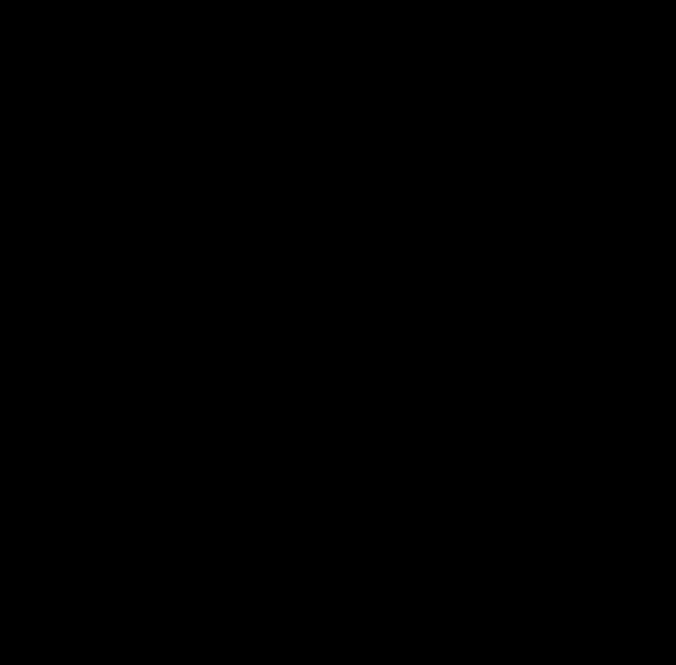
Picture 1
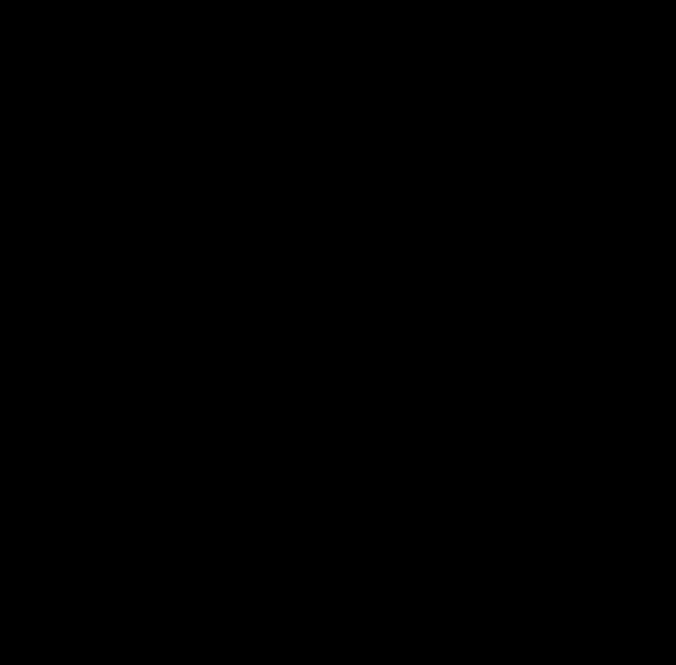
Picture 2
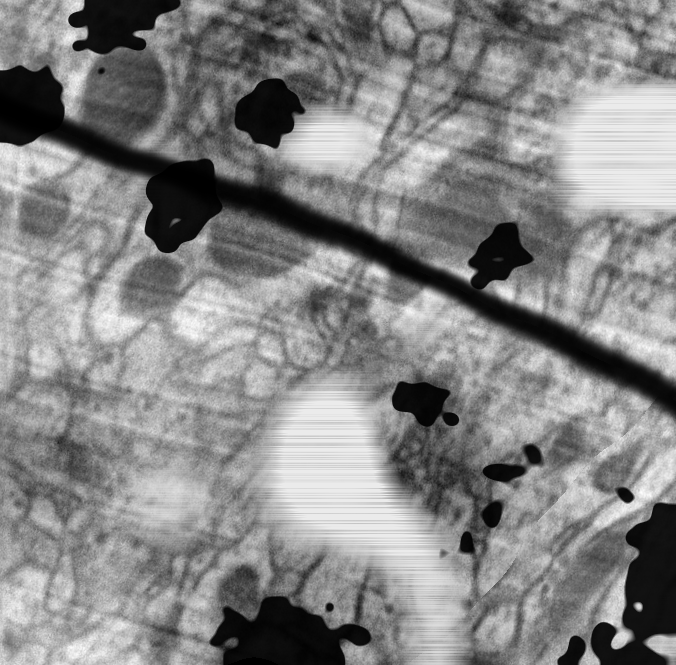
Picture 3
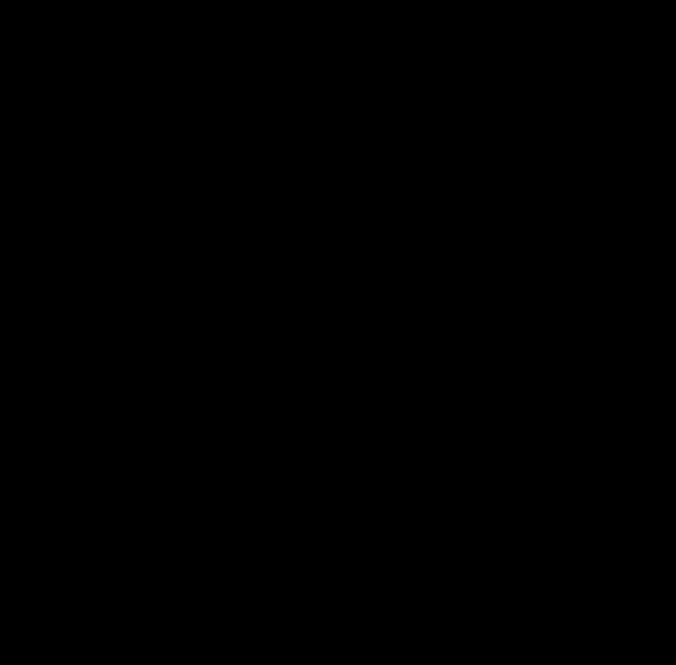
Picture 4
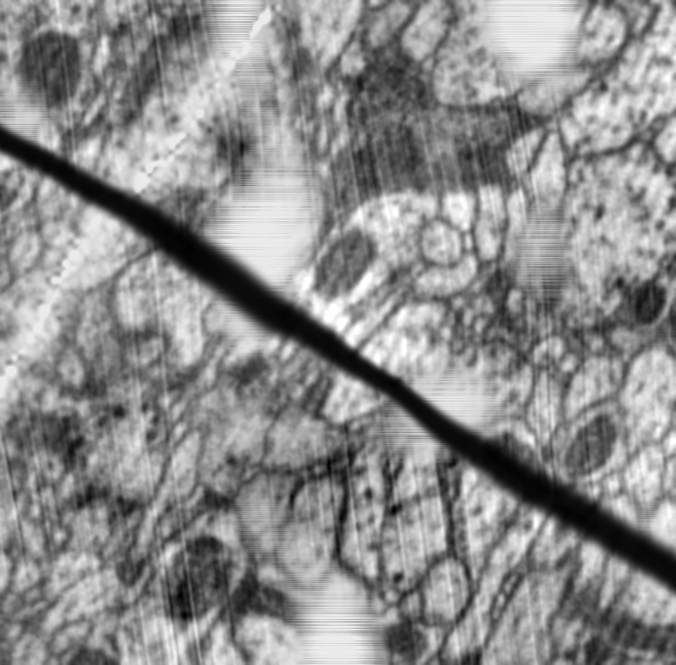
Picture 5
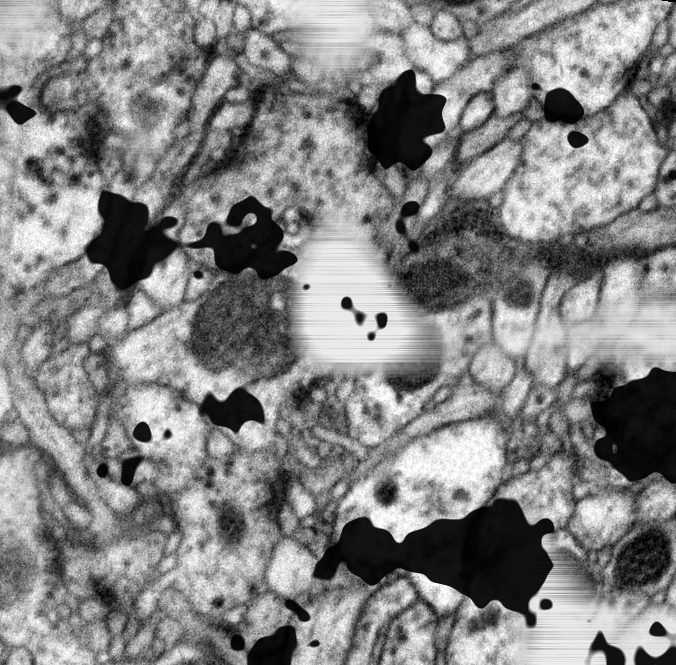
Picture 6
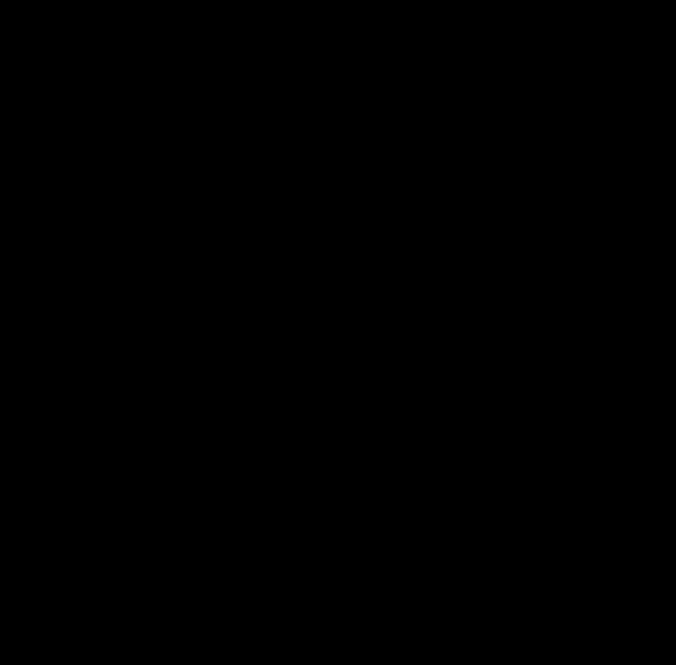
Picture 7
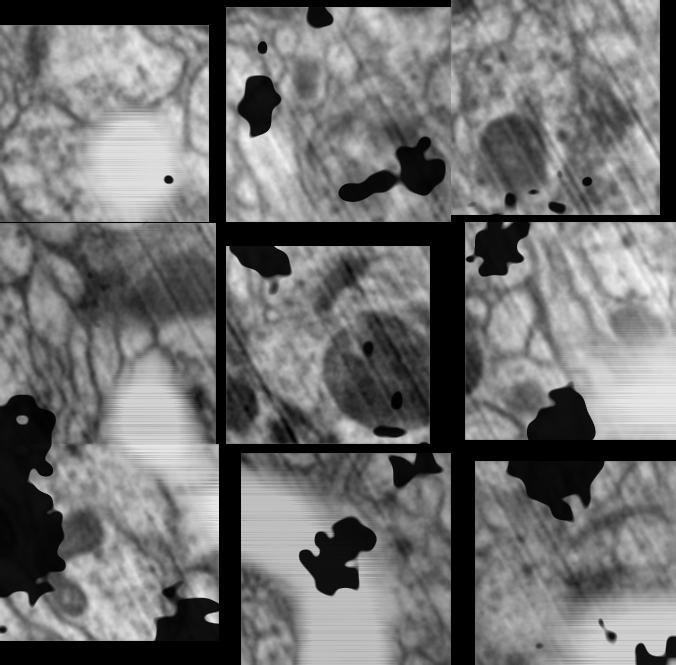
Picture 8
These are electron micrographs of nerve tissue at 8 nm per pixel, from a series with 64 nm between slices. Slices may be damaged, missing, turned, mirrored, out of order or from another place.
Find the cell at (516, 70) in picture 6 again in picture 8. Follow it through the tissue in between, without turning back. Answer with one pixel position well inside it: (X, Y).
(168, 117)

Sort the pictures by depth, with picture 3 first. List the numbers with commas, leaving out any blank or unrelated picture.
3, 8, 5, 6

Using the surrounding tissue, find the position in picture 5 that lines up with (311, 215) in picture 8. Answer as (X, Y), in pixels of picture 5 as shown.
(285, 93)

